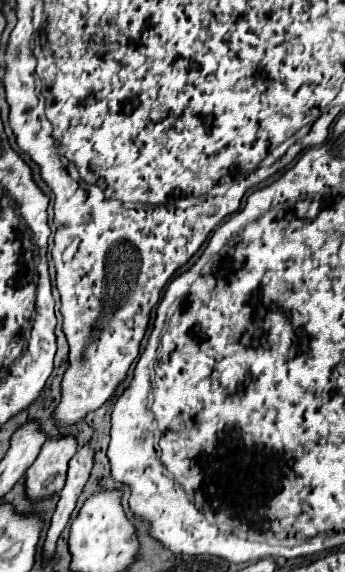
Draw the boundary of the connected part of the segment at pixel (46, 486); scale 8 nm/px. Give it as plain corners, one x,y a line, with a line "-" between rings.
73,436
51,438
43,444
37,460
25,474
25,496
31,500
43,500
63,490
67,480
67,464
77,450

